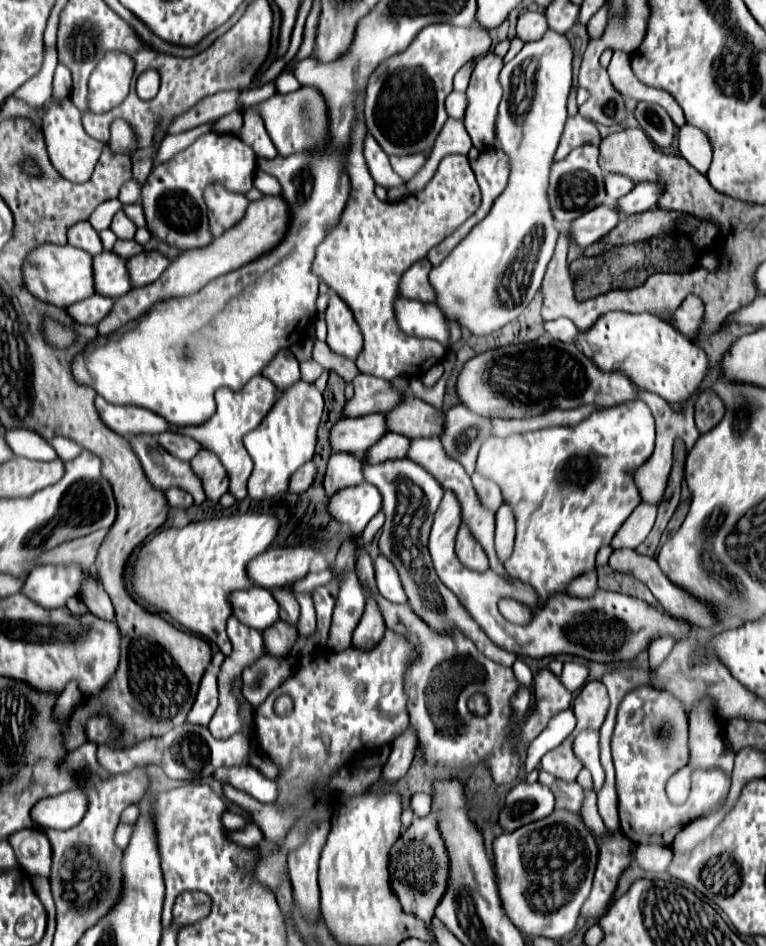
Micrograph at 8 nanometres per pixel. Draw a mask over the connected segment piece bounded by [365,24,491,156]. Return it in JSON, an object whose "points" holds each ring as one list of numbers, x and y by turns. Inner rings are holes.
{"points":[[433,24,425,26,415,40,397,56,391,56,383,60,375,72,369,78,367,84,367,96,365,96,365,120,369,134,379,142,379,146,391,156,403,156,403,154,417,154,417,152,429,152,433,148,433,142,437,134,441,132,447,112,445,112,445,98,453,90,453,76,455,72,473,58,479,58,481,54,487,54,491,50,491,36,485,30,479,28,459,28,451,24]]}

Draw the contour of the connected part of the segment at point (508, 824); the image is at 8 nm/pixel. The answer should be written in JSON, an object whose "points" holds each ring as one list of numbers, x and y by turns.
{"points":[[519,782,513,786,505,798,505,808,499,812,499,824,505,832,513,832,525,824,541,820,553,812,553,792,535,782]]}

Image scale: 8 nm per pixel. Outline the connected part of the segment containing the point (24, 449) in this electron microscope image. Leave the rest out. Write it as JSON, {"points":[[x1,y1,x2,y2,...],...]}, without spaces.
{"points":[[23,428,9,430,5,434,5,438,7,438,7,444,11,446,11,450,19,456,33,458,33,460,53,460,53,458,57,458,51,444,45,442,41,436,37,436,31,430,23,430]]}

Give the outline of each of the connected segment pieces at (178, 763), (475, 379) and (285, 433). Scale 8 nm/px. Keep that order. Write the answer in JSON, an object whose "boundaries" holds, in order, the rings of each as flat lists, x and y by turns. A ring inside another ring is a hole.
{"boundaries":[[[185,722,185,724,169,730,163,736,145,738,145,740,133,744,131,748,111,748,111,746,101,744,97,750,97,760,111,774,131,772,135,766,157,764,173,780,197,782,201,778,213,776,213,772,221,766,245,766,245,764,249,764,249,746,251,746,249,738,243,734,233,734,227,740,217,740,211,736,211,732,205,726,195,726,195,724]],[[541,336,533,342,499,346,495,350,487,350,467,360,457,376,455,384,459,402,471,412,485,418,529,418,539,416,553,408,577,408,583,404,593,404,597,408,623,404,627,400,635,400,637,388,633,382,621,372,601,372,573,342,559,342,549,336]],[[299,380,277,396,277,404,273,404,263,422,245,436,243,440,245,448,255,464,253,474,249,478,249,496,253,500,267,500,281,492,287,492,289,476,299,466,303,466,313,458,321,412,323,412,321,392,315,388,315,384]]]}

